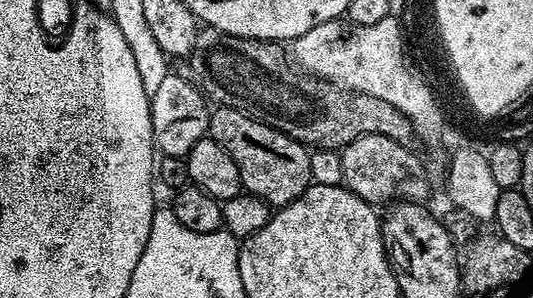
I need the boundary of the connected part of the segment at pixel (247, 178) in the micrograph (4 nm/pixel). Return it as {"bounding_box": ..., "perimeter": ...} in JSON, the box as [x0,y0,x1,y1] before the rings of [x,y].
{"bounding_box":[207,105,312,207],"perimeter":[[[221,105],[211,109],[207,132],[218,145],[229,151],[233,163],[237,163],[244,190],[261,198],[269,206],[282,207],[293,203],[293,199],[297,199],[312,184],[308,146],[288,133],[266,125],[258,117]]]}

